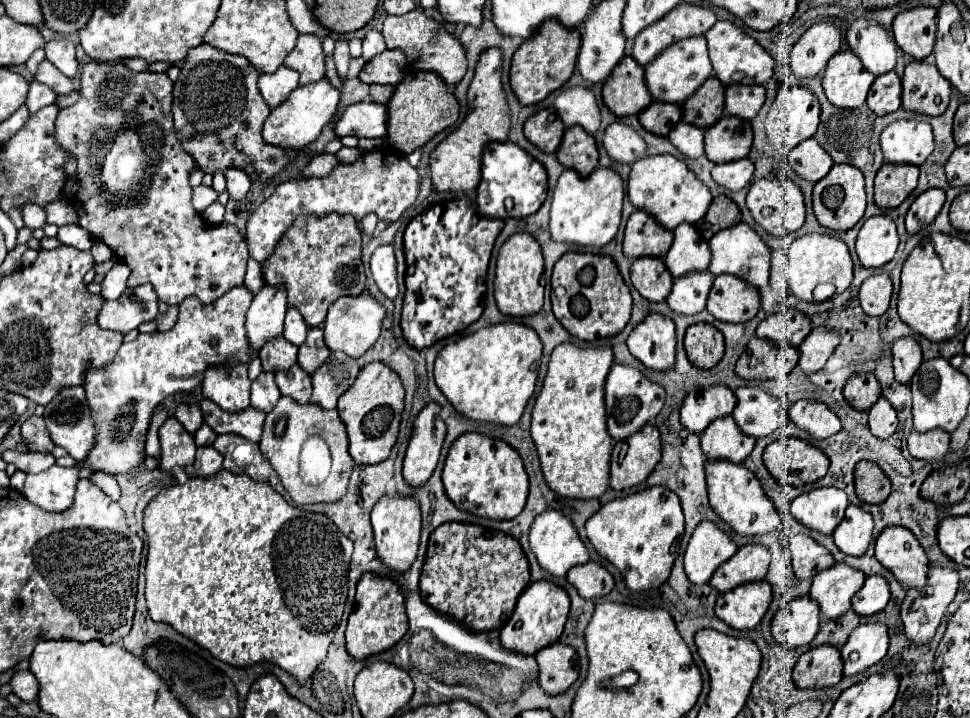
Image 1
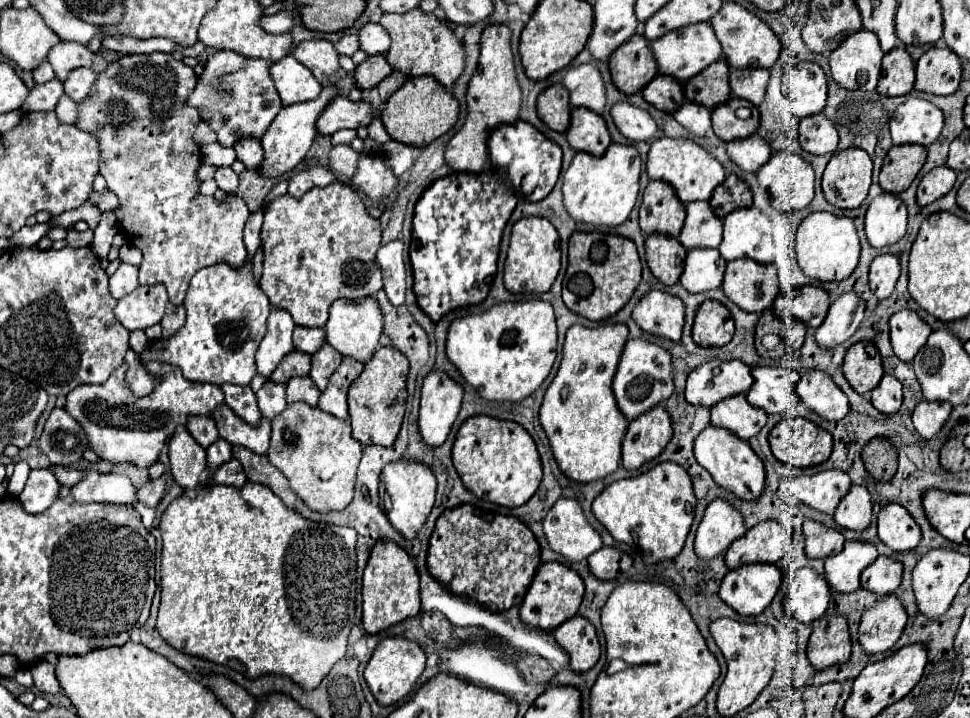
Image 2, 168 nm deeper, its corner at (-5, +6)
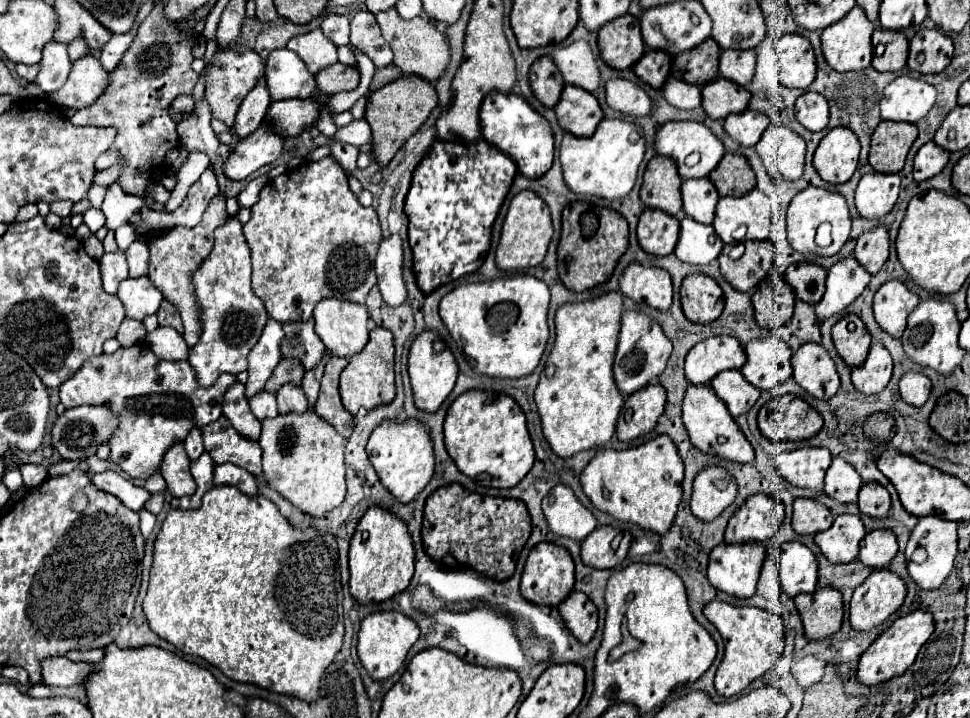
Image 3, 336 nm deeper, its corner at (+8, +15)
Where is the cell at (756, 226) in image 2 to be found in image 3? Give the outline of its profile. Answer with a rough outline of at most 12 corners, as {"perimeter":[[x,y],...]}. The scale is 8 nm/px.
{"perimeter":[[752,189],[724,197],[712,227],[724,243],[748,227],[744,241],[766,241],[772,209],[764,193]]}

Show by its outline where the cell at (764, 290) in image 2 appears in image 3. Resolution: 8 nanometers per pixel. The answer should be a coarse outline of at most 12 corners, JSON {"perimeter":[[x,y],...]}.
{"perimeter":[[744,241],[744,255],[720,253],[720,273],[736,291],[756,289],[774,267],[772,241]]}

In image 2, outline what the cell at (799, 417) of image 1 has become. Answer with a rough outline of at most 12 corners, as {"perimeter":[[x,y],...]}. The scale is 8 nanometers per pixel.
{"perimeter":[[809,370],[797,392],[805,406],[835,422],[849,400],[827,372]]}

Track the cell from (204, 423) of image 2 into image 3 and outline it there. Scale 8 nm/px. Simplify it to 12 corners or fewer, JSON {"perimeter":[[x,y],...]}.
{"perimeter":[[198,427],[188,431],[184,439],[186,453],[192,461],[204,451],[202,431]]}

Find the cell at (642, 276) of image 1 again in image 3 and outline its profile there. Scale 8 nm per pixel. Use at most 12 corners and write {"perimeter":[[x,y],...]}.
{"perimeter":[[646,209],[638,221],[640,247],[656,257],[674,251],[680,221]]}

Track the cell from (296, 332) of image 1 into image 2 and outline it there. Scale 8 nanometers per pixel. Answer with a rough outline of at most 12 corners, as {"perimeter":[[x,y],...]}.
{"perimeter":[[297,326],[295,348],[303,354],[317,352],[325,342],[323,328]]}

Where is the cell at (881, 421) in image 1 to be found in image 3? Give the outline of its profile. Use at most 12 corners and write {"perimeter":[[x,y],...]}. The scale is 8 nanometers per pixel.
{"perimeter":[[872,343],[852,383],[864,395],[884,391],[892,357]]}

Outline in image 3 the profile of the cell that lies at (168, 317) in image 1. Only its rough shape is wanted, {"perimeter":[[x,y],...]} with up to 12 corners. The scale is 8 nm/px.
{"perimeter":[[162,301],[158,323],[182,333],[180,311],[174,303]]}

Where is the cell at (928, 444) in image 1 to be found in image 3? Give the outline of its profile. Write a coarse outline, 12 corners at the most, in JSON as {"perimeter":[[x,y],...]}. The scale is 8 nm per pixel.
{"perimeter":[[908,373],[900,379],[900,395],[922,407],[932,391],[926,375]]}

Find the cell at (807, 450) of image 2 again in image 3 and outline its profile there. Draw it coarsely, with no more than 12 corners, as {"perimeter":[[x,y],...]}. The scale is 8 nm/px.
{"perimeter":[[782,395],[760,409],[772,441],[804,441],[822,429],[806,401]]}

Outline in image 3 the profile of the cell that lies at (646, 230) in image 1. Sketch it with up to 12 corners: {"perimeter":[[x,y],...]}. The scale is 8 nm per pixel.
{"perimeter":[[668,157],[644,171],[640,201],[680,213],[680,175]]}

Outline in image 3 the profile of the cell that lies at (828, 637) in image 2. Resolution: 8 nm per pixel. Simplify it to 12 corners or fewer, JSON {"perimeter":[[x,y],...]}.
{"perimeter":[[832,587],[794,597],[808,641],[834,637],[842,597]]}

